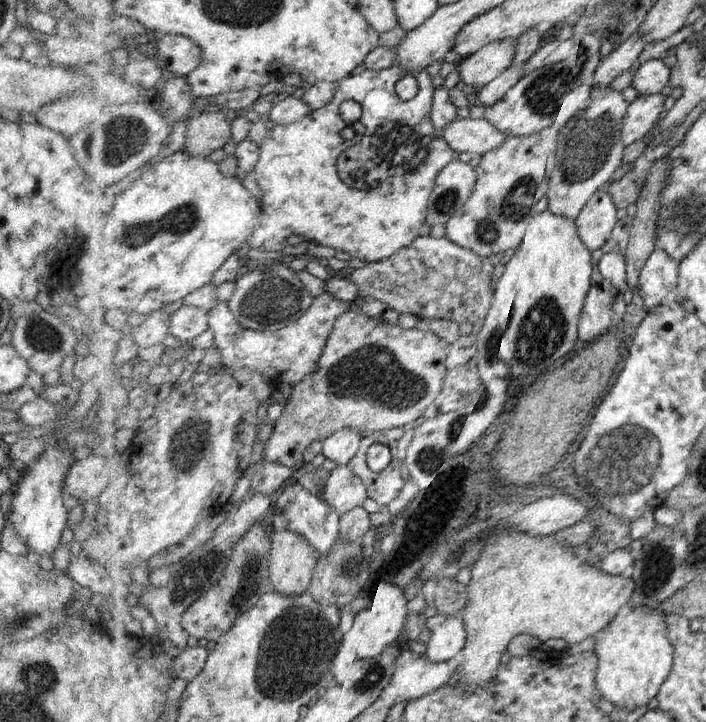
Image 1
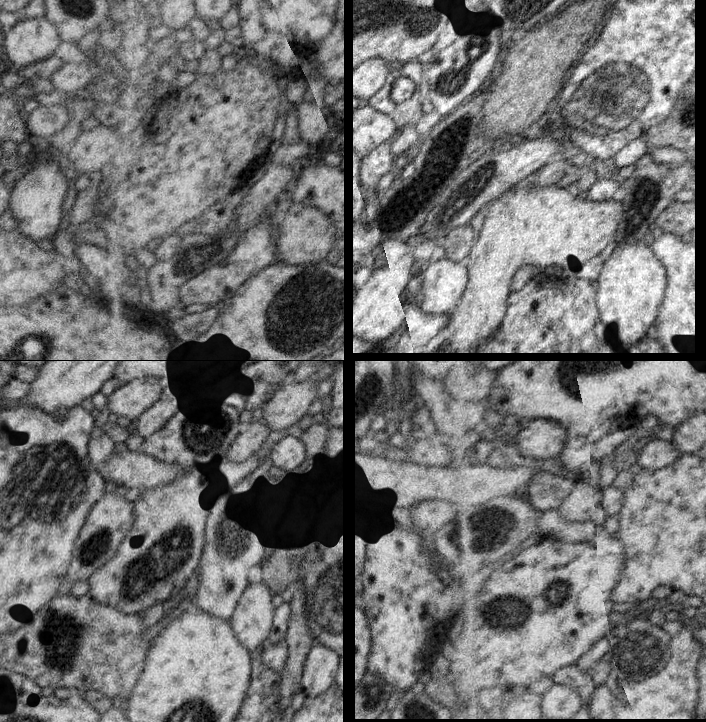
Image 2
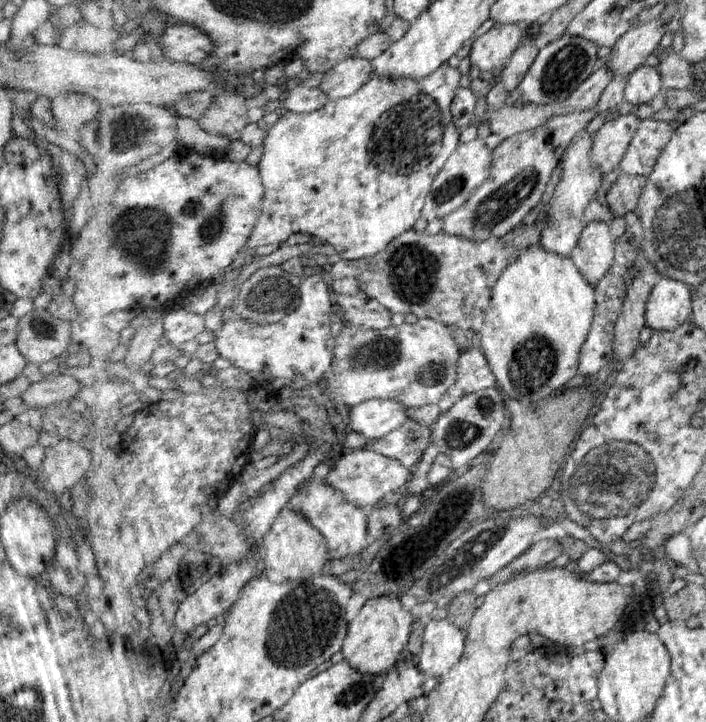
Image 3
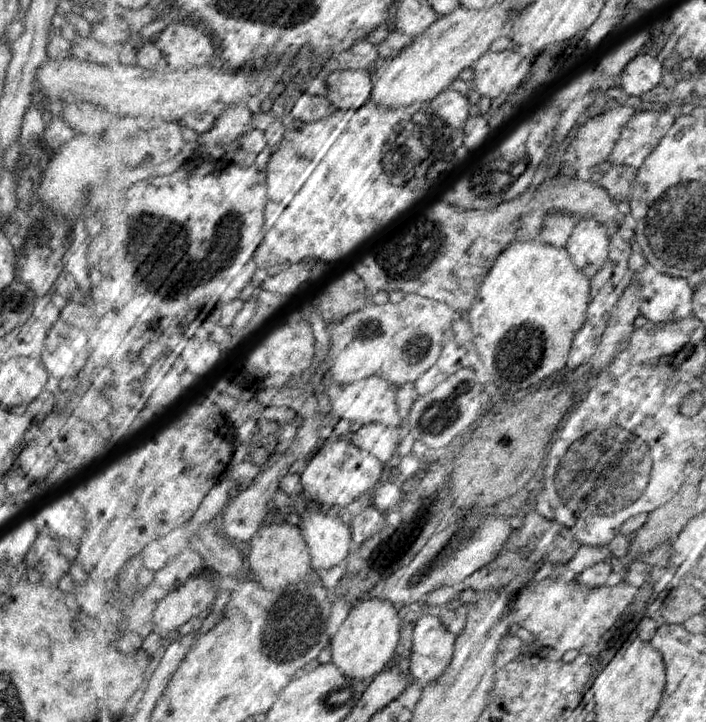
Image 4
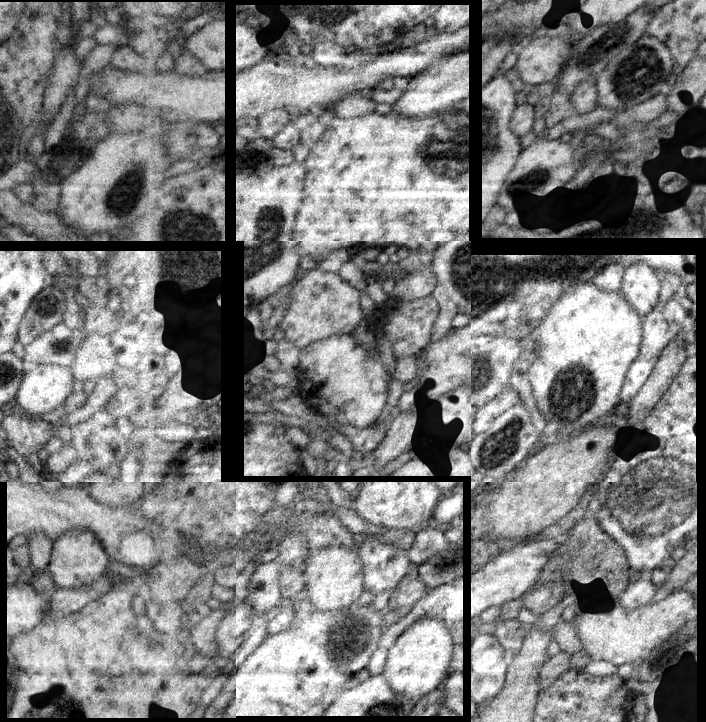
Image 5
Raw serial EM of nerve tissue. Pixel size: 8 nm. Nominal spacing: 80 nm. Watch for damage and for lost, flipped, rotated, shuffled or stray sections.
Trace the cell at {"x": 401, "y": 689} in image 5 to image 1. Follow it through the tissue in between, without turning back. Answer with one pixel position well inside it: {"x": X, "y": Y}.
{"x": 381, "y": 618}

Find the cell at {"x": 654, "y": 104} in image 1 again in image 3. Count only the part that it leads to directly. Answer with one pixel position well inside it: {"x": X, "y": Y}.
{"x": 611, "y": 141}

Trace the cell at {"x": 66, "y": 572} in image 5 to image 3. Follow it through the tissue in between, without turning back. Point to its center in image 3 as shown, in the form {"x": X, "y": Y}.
{"x": 26, "y": 535}

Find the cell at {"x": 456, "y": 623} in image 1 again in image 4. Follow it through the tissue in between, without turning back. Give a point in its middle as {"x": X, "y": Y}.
{"x": 433, "y": 647}

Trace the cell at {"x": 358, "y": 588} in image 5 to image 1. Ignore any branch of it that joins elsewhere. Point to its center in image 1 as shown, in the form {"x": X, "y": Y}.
{"x": 292, "y": 564}

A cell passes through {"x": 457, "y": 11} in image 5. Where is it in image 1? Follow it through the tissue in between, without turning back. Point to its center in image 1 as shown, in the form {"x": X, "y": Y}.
{"x": 378, "y": 9}

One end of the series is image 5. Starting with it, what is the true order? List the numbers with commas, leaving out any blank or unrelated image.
5, 4, 3, 2, 1

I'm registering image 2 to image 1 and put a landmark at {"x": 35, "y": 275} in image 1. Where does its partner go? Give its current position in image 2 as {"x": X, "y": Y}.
{"x": 414, "y": 655}

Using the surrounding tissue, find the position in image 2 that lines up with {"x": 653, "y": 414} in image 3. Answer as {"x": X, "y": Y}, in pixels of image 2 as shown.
{"x": 654, "y": 31}

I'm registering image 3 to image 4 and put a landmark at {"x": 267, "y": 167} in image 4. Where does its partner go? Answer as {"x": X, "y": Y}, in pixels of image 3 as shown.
{"x": 262, "y": 155}

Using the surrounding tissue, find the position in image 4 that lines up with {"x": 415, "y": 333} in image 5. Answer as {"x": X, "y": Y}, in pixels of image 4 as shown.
{"x": 336, "y": 309}

